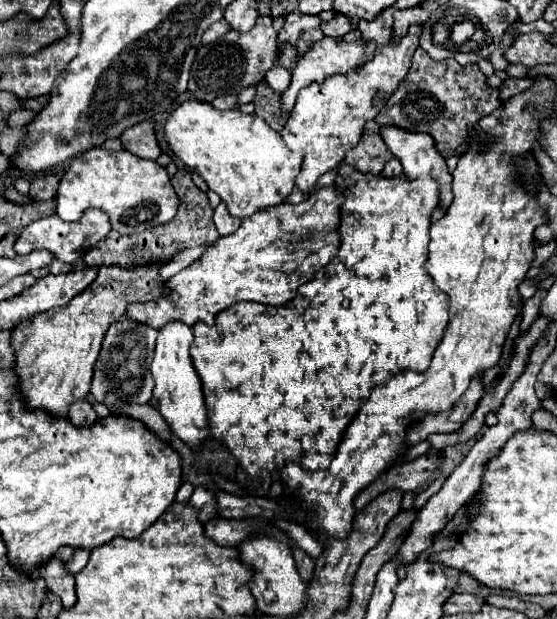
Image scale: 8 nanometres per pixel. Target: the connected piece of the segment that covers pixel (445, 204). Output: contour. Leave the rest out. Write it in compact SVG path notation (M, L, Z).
M383 126L383 140L393 152L393 156L403 164L405 176L431 174L439 182L439 210L447 212L453 202L451 174L445 164L445 158L435 148L435 140L427 134L411 134L393 126Z

